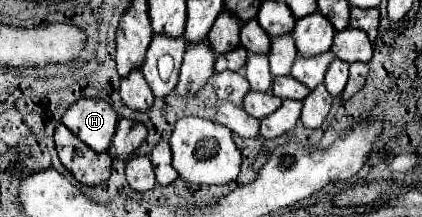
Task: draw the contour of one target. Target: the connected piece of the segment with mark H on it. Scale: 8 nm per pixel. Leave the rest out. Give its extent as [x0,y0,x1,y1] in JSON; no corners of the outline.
[62,99,118,153]

